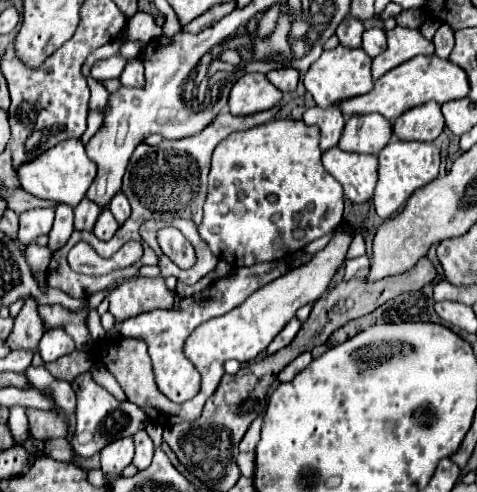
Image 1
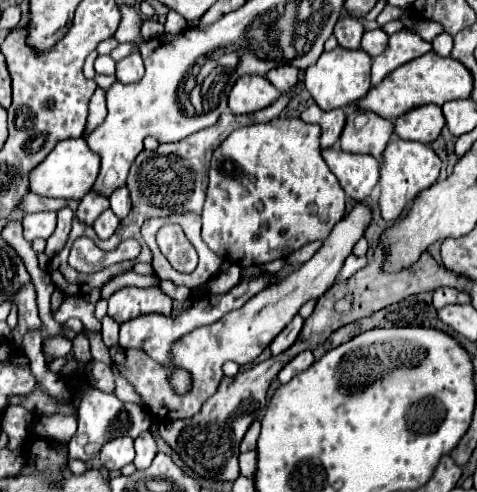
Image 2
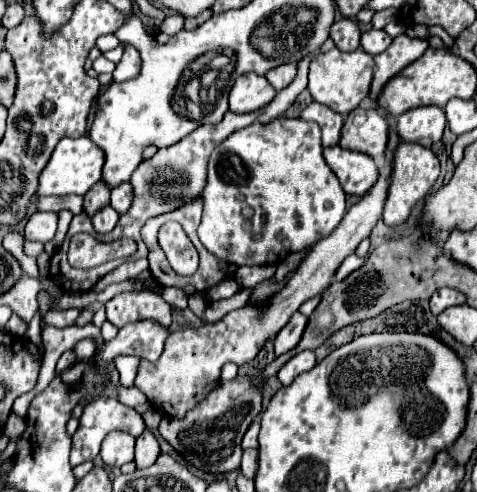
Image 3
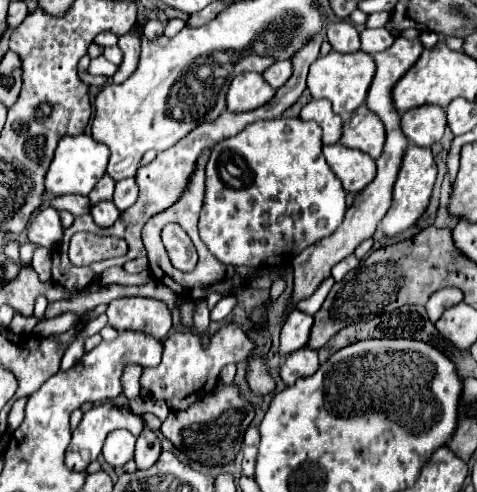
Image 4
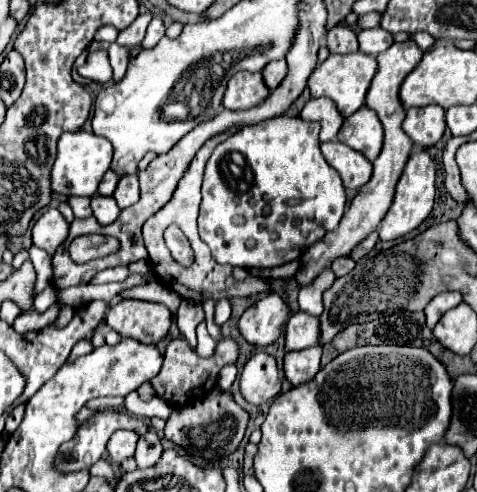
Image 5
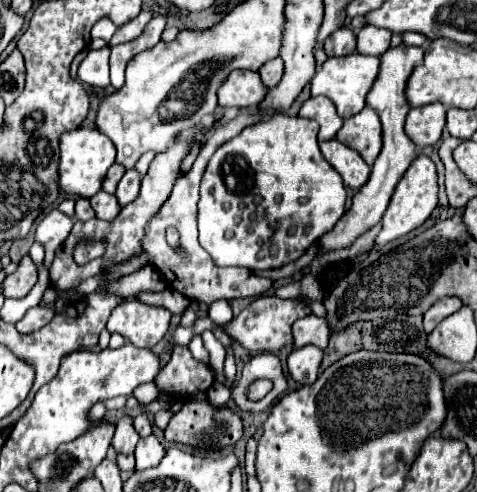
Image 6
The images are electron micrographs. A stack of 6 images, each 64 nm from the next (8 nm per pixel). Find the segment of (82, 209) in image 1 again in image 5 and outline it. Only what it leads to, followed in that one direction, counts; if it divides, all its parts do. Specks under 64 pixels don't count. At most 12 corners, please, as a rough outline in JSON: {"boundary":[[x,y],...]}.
{"boundary":[[108,170],[100,182],[98,194],[112,196],[120,176]]}

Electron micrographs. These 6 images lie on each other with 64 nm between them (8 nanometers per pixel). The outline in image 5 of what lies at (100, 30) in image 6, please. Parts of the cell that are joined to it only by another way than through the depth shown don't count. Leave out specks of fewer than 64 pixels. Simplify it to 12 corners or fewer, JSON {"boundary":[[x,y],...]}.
{"boundary":[[100,26],[94,34],[96,42],[112,44],[118,36],[116,28]]}

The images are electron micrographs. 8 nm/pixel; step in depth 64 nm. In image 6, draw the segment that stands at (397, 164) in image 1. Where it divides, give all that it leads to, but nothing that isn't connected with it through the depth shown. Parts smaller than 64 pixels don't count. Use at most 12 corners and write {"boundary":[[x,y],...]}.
{"boundary":[[420,154],[400,178],[376,244],[422,226],[438,206],[434,162]]}

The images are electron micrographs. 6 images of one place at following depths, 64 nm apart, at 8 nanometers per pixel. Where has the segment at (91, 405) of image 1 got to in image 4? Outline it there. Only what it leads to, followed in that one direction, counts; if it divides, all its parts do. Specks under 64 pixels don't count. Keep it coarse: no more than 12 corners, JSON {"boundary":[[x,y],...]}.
{"boundary":[[112,402],[94,406],[72,432],[64,460],[78,472],[100,456],[106,436],[144,420]]}

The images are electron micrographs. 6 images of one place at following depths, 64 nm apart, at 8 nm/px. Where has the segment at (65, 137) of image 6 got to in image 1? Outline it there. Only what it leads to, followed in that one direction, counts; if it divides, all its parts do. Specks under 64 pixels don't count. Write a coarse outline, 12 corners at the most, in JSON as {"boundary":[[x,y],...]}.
{"boundary":[[64,140],[20,168],[26,192],[72,208],[96,164]]}

